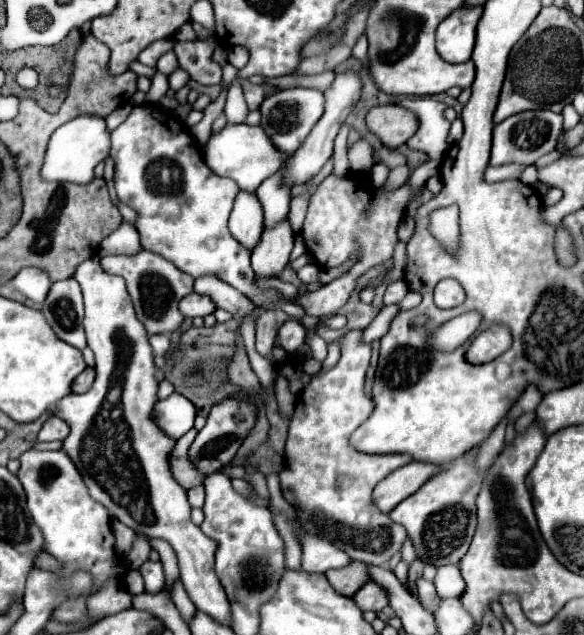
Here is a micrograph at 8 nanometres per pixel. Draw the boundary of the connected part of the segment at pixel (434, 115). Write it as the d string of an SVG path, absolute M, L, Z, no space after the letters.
M406 97L398 105L410 109L418 117L418 129L406 145L414 151L428 153L428 157L434 161L440 161L448 149L446 137L450 121L446 121L442 115L446 105L430 97Z

